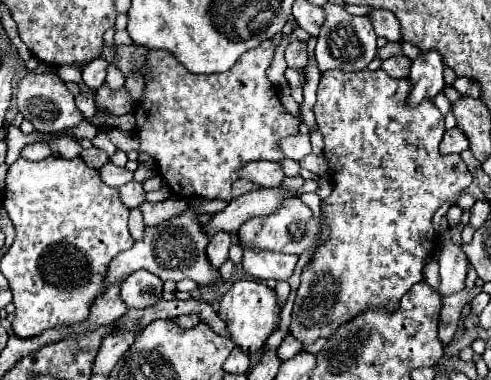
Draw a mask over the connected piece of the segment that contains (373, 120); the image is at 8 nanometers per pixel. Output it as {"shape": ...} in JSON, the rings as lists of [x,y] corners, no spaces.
{"shape":[[[331,70],[321,74],[317,104],[313,108],[317,126],[323,134],[323,154],[329,162],[333,192],[321,200],[321,212],[329,228],[325,244],[317,246],[313,258],[303,268],[301,286],[293,304],[291,334],[305,346],[317,338],[329,338],[339,324],[351,320],[369,306],[385,304],[389,310],[399,306],[399,300],[409,288],[423,280],[425,258],[435,250],[431,218],[443,202],[455,204],[471,184],[471,172],[459,154],[441,154],[439,144],[445,134],[443,114],[431,100],[411,108],[407,96],[411,92],[409,78],[391,78],[385,70],[343,72]]]}

